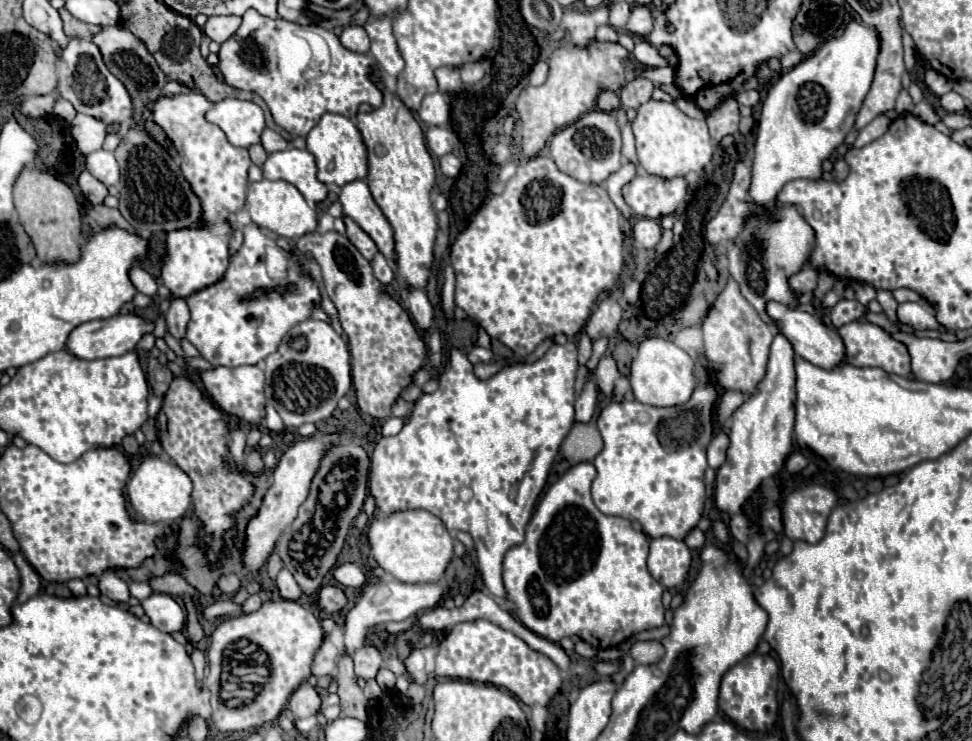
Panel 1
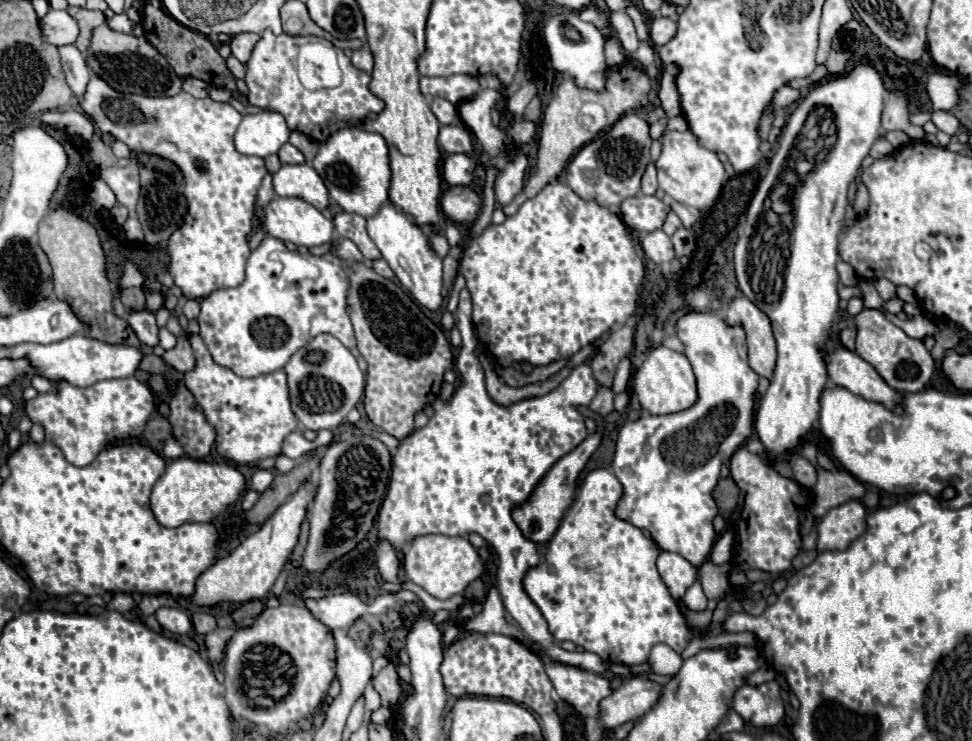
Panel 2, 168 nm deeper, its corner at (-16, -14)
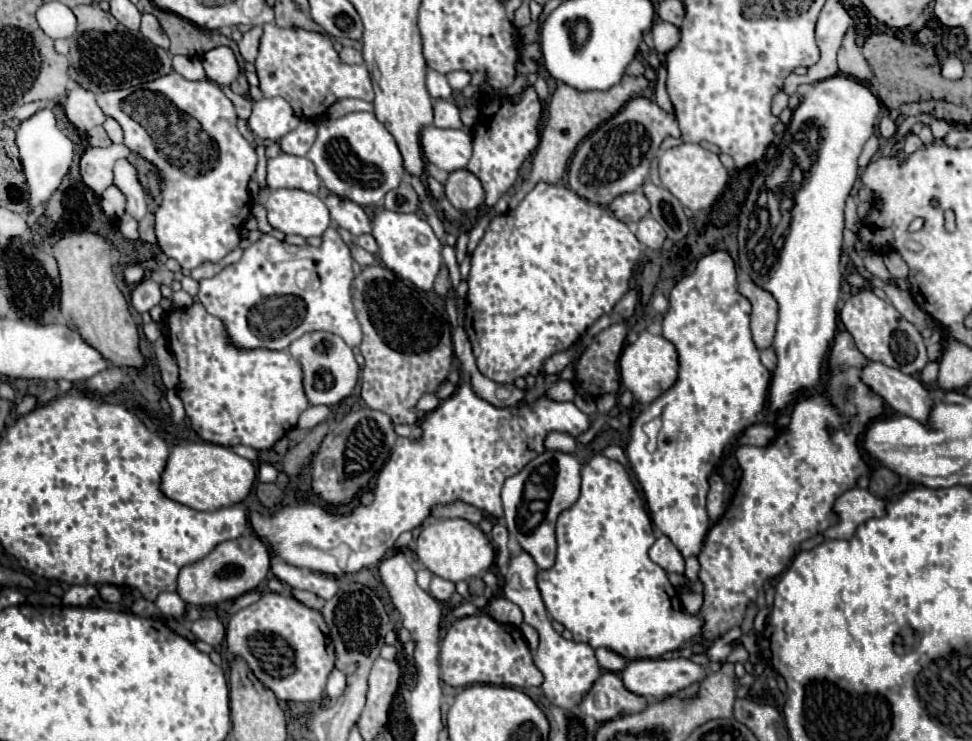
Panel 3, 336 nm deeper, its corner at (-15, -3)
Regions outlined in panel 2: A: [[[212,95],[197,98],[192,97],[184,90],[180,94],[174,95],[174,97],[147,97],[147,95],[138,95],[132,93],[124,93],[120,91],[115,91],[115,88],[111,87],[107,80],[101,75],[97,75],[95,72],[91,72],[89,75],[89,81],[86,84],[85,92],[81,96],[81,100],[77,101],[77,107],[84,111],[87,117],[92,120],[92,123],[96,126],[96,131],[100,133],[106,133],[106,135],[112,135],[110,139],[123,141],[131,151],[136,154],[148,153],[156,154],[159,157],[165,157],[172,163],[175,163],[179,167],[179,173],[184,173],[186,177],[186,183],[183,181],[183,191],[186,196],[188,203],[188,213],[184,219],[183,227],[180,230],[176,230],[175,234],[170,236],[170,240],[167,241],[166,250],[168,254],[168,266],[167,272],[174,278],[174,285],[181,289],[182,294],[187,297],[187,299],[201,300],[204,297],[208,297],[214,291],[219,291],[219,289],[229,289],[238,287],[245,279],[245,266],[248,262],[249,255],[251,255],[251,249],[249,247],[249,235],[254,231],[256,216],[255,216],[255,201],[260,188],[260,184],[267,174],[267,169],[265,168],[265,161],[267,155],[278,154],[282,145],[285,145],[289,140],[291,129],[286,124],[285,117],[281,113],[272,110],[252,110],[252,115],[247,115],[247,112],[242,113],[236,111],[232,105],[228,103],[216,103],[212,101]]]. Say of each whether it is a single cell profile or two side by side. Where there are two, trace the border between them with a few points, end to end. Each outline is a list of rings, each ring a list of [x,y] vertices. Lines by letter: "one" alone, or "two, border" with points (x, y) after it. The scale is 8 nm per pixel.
A: two, border (243, 113), (233, 134), (232, 141), (234, 147), (242, 154), (263, 157)

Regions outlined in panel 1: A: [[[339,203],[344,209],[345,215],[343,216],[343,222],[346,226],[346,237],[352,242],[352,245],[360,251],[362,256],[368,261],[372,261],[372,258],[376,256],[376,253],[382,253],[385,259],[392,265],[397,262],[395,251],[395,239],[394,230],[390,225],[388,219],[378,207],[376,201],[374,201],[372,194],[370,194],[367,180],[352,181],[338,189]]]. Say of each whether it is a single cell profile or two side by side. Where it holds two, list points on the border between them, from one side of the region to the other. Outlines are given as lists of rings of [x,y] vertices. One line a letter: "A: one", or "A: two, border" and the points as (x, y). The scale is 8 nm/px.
A: two, border (345, 214), (371, 238), (379, 251)

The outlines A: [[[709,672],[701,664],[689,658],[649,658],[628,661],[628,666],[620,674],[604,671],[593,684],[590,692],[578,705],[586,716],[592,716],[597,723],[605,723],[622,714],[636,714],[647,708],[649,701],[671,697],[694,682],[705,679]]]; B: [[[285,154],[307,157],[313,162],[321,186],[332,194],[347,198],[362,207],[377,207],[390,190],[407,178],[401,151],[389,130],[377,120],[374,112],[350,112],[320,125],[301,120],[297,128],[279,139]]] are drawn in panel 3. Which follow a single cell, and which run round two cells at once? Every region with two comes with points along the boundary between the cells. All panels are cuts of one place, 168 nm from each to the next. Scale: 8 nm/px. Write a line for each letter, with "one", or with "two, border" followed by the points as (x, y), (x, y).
A: two, border (620, 674), (620, 680), (629, 690), (644, 695), (649, 700)
B: two, border (318, 125), (314, 140), (305, 154), (306, 156)

